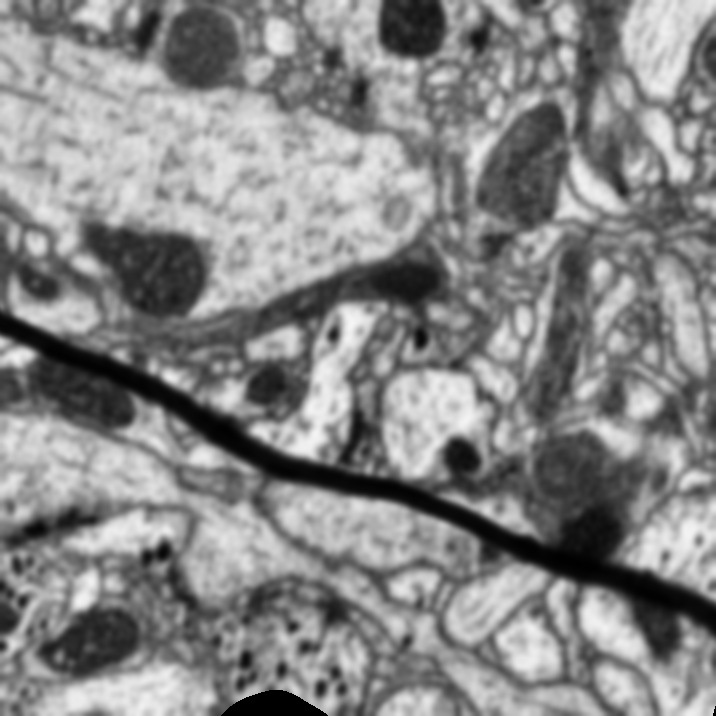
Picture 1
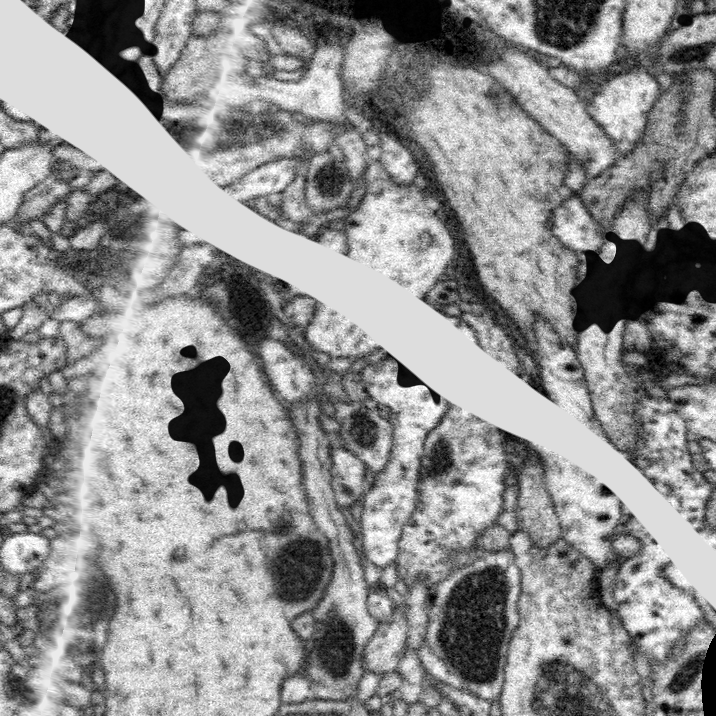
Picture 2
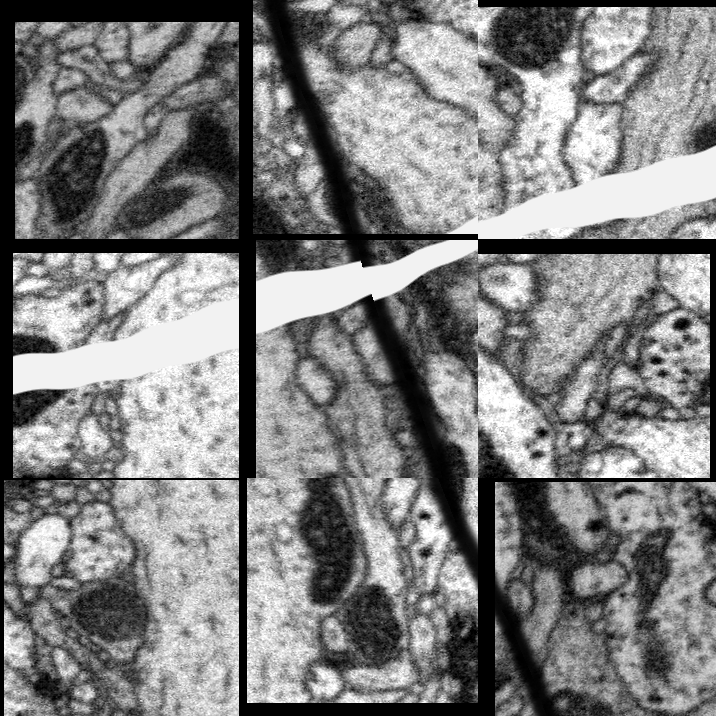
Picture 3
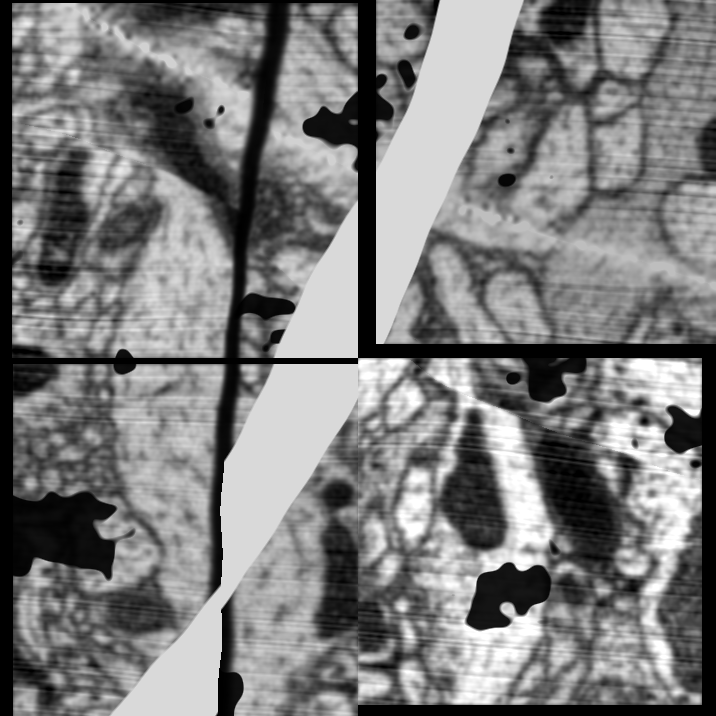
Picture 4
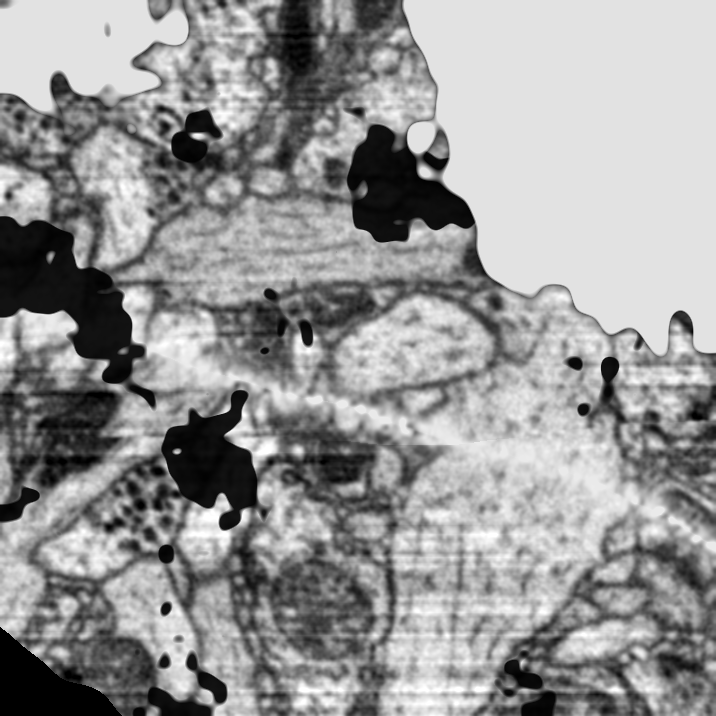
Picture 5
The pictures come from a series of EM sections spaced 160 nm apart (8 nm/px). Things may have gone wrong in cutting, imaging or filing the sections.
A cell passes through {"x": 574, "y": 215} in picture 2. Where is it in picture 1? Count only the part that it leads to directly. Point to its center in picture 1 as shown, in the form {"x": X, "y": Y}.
{"x": 417, "y": 586}

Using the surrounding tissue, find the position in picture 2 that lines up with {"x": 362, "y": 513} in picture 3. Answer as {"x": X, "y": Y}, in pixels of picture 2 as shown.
{"x": 319, "y": 513}

